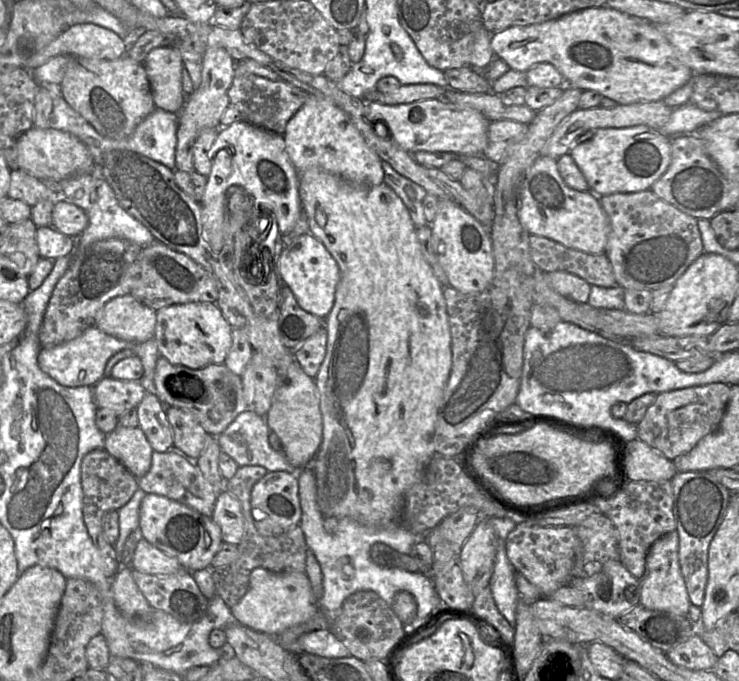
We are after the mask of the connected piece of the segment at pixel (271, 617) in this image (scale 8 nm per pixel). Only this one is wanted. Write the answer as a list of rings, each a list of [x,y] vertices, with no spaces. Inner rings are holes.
[[[257,567],[250,574],[247,592],[230,610],[242,625],[267,635],[278,635],[314,616],[318,612],[318,600],[306,572],[275,573]]]

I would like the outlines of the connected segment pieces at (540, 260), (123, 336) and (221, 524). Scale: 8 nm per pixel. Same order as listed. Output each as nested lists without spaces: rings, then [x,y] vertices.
[[[530,235],[529,247],[533,262],[546,273],[569,272],[590,285],[617,286],[612,265],[604,253],[585,253],[536,235]]]
[[[128,294],[108,301],[94,326],[118,339],[143,343],[154,338],[156,324],[157,311]]]
[[[228,490],[218,493],[211,518],[220,529],[222,541],[240,543],[245,532],[245,519],[239,500]]]

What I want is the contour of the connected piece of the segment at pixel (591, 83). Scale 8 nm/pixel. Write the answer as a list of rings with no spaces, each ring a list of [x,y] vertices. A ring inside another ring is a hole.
[[[607,5],[568,13],[557,19],[528,26],[511,26],[492,34],[495,57],[504,60],[512,70],[527,72],[534,64],[549,62],[562,74],[567,86],[595,90],[617,104],[662,101],[694,75],[684,64],[665,35],[649,20],[613,9]]]

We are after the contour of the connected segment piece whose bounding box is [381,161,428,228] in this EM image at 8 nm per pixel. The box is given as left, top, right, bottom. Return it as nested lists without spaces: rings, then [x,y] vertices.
[[[382,161],[381,165],[384,171],[383,183],[390,187],[402,200],[414,225],[417,228],[428,225],[423,212],[423,200],[427,194],[426,190],[396,172],[388,162]]]

